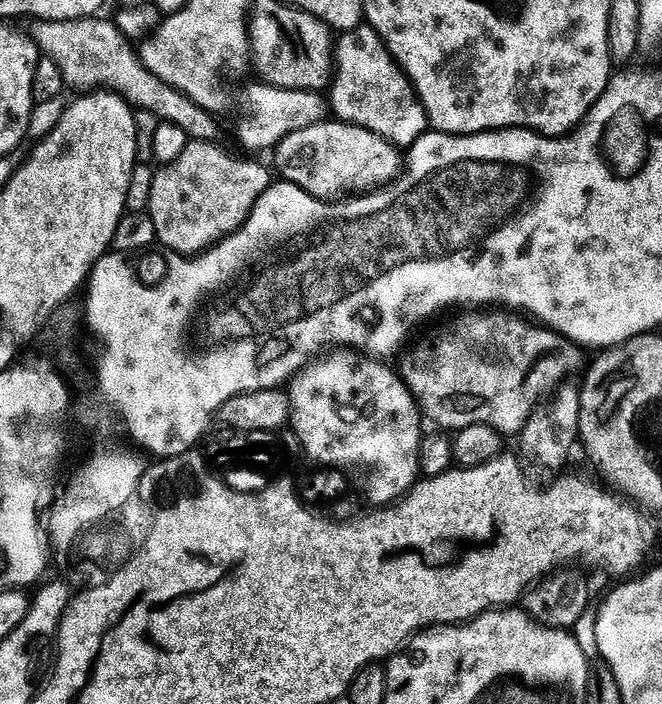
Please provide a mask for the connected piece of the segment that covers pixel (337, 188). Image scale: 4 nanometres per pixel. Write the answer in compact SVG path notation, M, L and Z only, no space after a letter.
M343 122L315 124L290 134L274 149L276 168L283 179L325 202L359 198L387 188L402 171L402 152L365 128Z

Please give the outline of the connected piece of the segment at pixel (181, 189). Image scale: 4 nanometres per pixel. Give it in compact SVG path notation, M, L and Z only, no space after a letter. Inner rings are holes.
M193 140L178 154L178 158L163 165L160 173L152 180L152 189L148 192L146 211L154 222L156 239L165 244L174 254L199 254L219 244L230 234L234 234L248 221L248 215L254 210L258 198L270 187L268 172L258 164L247 164L244 160L235 160L227 156L215 143L206 140Z

